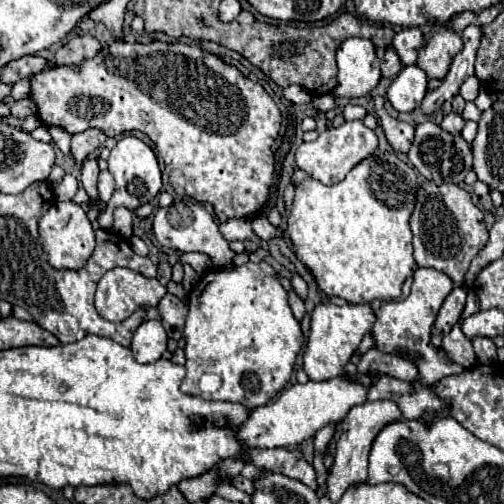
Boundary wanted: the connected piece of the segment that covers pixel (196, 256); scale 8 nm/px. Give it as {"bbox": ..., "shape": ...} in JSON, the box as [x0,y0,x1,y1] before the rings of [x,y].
{"bbox":[178,253,212,275],"shape":[[[184,253],[184,255],[180,255],[178,261],[192,265],[192,269],[194,269],[198,275],[204,275],[204,273],[212,267],[210,257],[204,255],[204,253]]]}

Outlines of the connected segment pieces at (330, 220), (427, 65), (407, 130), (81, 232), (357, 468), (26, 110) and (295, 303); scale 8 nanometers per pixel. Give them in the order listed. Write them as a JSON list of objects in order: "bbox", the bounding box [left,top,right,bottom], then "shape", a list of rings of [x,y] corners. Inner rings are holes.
[{"bbox":[288,151,416,303],"shape":[[[376,151],[372,157],[360,161],[348,175],[344,181],[340,181],[338,185],[332,185],[332,187],[326,187],[322,185],[320,181],[308,177],[304,179],[298,187],[296,187],[296,195],[294,195],[294,203],[292,203],[292,209],[288,213],[288,237],[292,241],[292,247],[294,247],[294,253],[296,257],[312,271],[318,287],[328,295],[328,297],[342,297],[346,299],[348,303],[370,303],[374,299],[382,299],[382,301],[390,301],[390,299],[398,299],[402,295],[402,285],[404,281],[414,273],[414,257],[412,257],[412,231],[410,231],[410,215],[414,211],[414,203],[416,203],[416,171],[414,167],[410,167],[408,163],[404,163],[398,155],[390,153],[390,151]]]},{"bbox":[418,29,462,79],"shape":[[[440,29],[428,35],[424,47],[418,53],[418,67],[436,79],[444,79],[452,59],[462,51],[462,39],[450,29]]]},{"bbox":[378,103,414,153],"shape":[[[378,103],[378,113],[380,113],[380,123],[382,123],[382,129],[384,129],[384,135],[390,143],[390,147],[396,153],[408,153],[408,149],[414,141],[414,127],[410,123],[404,123],[404,121],[398,121],[398,119],[392,119],[390,115],[386,115],[380,103]]]},{"bbox":[38,201,96,271],"shape":[[[72,201],[56,203],[54,207],[50,207],[38,223],[38,233],[40,233],[40,243],[48,257],[48,263],[54,269],[72,269],[72,271],[82,269],[82,265],[86,265],[86,261],[90,259],[94,245],[96,245],[94,229],[92,229],[84,209]]]},{"bbox":[326,399,402,503],"shape":[[[384,399],[384,401],[366,401],[362,405],[356,405],[340,421],[340,425],[342,425],[342,437],[338,441],[338,447],[336,447],[334,467],[332,467],[332,471],[328,475],[328,481],[326,481],[328,495],[330,495],[332,503],[336,503],[348,489],[366,483],[366,475],[368,475],[368,455],[370,455],[372,443],[378,437],[378,433],[388,423],[392,423],[396,419],[402,419],[402,411],[398,409],[398,405],[394,401]]]},{"bbox":[12,95,36,119],"shape":[[[26,95],[24,99],[18,99],[12,103],[12,115],[20,117],[20,119],[24,119],[28,115],[36,115],[36,103],[32,103],[30,97]]]},{"bbox":[288,291,306,322],"shape":[[[288,291],[288,298],[295,318],[301,322],[306,313],[304,301],[294,291]]]}]

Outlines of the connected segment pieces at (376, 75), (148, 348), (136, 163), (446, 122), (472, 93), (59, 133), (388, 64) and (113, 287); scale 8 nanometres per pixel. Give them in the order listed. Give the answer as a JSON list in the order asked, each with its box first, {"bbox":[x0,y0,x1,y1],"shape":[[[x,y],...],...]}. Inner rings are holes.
[{"bbox":[336,37,380,97],"shape":[[[362,37],[346,39],[336,53],[338,85],[336,97],[362,97],[368,95],[380,81],[380,61],[376,59],[374,45]]]},{"bbox":[130,319,168,363],"shape":[[[148,319],[136,329],[130,349],[138,363],[154,363],[166,351],[166,341],[168,341],[168,335],[162,323]]]},{"bbox":[104,135,162,215],"shape":[[[126,135],[116,143],[116,147],[110,151],[110,157],[108,157],[108,171],[112,173],[112,177],[116,181],[116,191],[110,199],[104,215],[110,215],[110,209],[114,209],[118,205],[122,205],[126,209],[138,209],[140,205],[150,203],[162,189],[160,167],[158,167],[156,155],[146,143],[142,143],[136,137]]]},{"bbox":[440,113,464,135],"shape":[[[446,113],[444,115],[444,119],[442,119],[442,123],[440,123],[440,127],[446,131],[446,133],[454,133],[454,135],[458,135],[458,133],[462,133],[462,129],[464,129],[464,117],[460,115],[460,113]]]},{"bbox":[460,77,480,101],"shape":[[[468,77],[466,81],[464,81],[464,85],[460,87],[460,95],[464,97],[464,101],[474,101],[476,97],[478,97],[478,93],[480,93],[480,81],[476,79],[476,77]]]},{"bbox":[49,126,71,154],"shape":[[[56,126],[49,127],[49,132],[52,137],[52,140],[59,147],[59,149],[64,154],[69,154],[71,144],[70,134],[61,127]]]},{"bbox":[382,47,402,79],"shape":[[[392,47],[386,49],[386,55],[384,55],[384,61],[382,61],[382,77],[388,77],[388,79],[394,79],[402,69],[402,63],[400,63],[400,57],[394,53]]]},{"bbox":[94,267,166,323],"shape":[[[118,267],[100,279],[94,305],[104,319],[120,323],[136,309],[156,307],[164,295],[166,287],[158,279],[148,279],[132,269]]]}]

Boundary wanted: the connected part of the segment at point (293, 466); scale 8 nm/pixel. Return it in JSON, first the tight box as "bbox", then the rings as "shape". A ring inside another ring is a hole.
{"bbox":[248,449,318,491],"shape":[[[258,449],[258,451],[248,451],[250,463],[272,471],[272,473],[282,473],[286,477],[298,479],[310,489],[318,491],[318,481],[316,481],[316,471],[312,465],[308,465],[300,453],[288,451],[288,449]]]}

